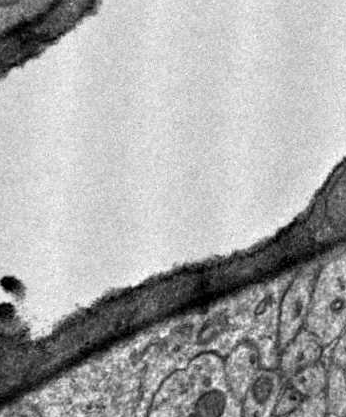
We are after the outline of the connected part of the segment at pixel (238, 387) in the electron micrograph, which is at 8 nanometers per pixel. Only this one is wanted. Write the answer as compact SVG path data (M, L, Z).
M249 342L240 343L224 359L224 368L232 393L243 401L255 373L260 368L257 348Z

